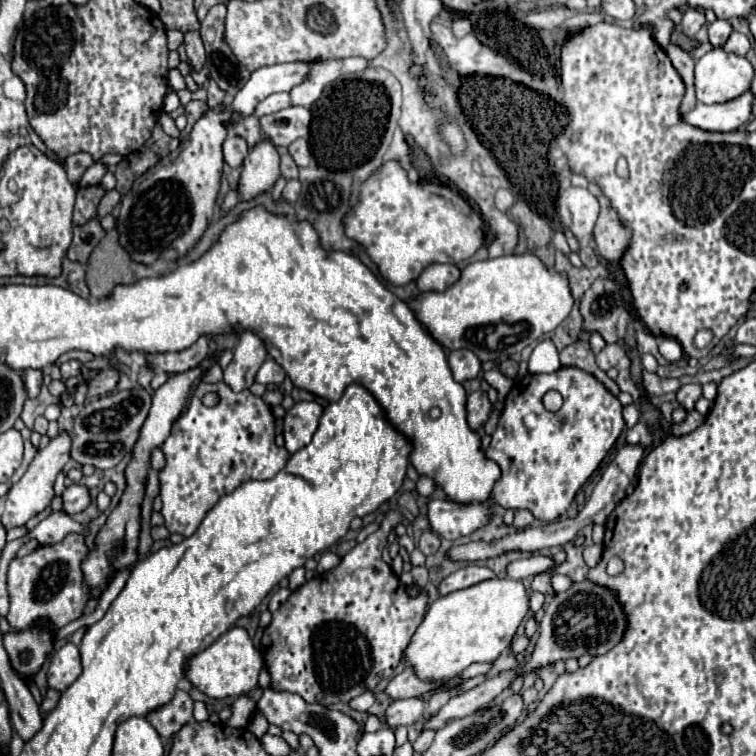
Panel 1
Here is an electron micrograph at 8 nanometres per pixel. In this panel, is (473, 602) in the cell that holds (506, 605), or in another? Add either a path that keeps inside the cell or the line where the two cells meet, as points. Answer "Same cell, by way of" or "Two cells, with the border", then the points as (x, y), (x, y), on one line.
Same cell, by way of (494, 604)

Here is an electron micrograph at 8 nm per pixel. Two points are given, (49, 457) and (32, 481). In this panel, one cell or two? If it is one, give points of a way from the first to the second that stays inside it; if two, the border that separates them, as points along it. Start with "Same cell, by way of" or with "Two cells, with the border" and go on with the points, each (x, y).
Same cell, by way of (38, 484)

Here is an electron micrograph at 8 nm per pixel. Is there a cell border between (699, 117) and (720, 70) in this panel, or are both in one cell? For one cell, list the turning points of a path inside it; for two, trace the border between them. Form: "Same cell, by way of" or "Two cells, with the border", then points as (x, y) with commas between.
Two cells, with the border (698, 102), (706, 104), (726, 103), (727, 101), (738, 99), (739, 97), (741, 97), (741, 95), (747, 94), (747, 91), (751, 90)

